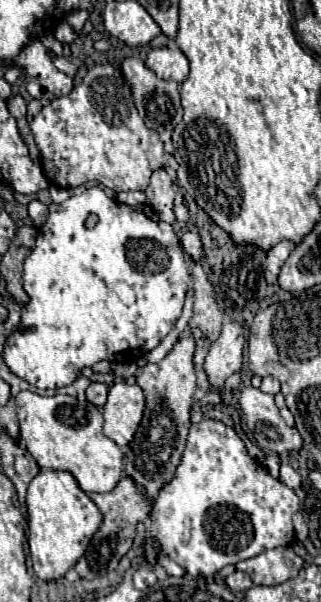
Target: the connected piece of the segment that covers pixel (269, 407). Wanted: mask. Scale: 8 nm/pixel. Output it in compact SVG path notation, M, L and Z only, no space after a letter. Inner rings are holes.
M245 387L239 397L249 431L263 451L293 453L303 449L303 439L295 427L289 427L273 401L273 395L255 387Z

